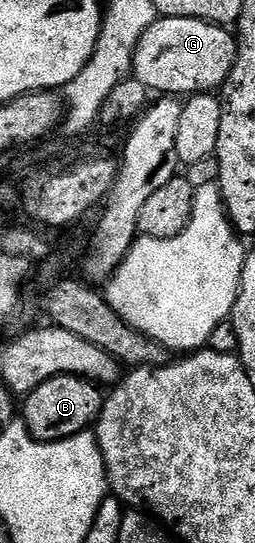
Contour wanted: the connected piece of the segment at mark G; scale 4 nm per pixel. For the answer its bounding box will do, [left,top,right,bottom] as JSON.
[132,17,238,97]

